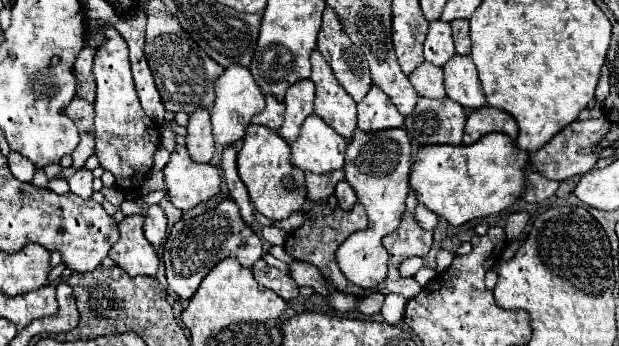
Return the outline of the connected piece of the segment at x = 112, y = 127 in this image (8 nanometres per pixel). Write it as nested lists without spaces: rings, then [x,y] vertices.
[[[107,25],[107,43],[97,49],[93,63],[93,75],[97,83],[95,99],[95,155],[103,169],[115,175],[121,189],[137,189],[143,175],[153,167],[153,155],[159,149],[159,131],[155,121],[141,111],[137,91],[133,87],[133,77],[129,69],[129,53],[123,37]]]

